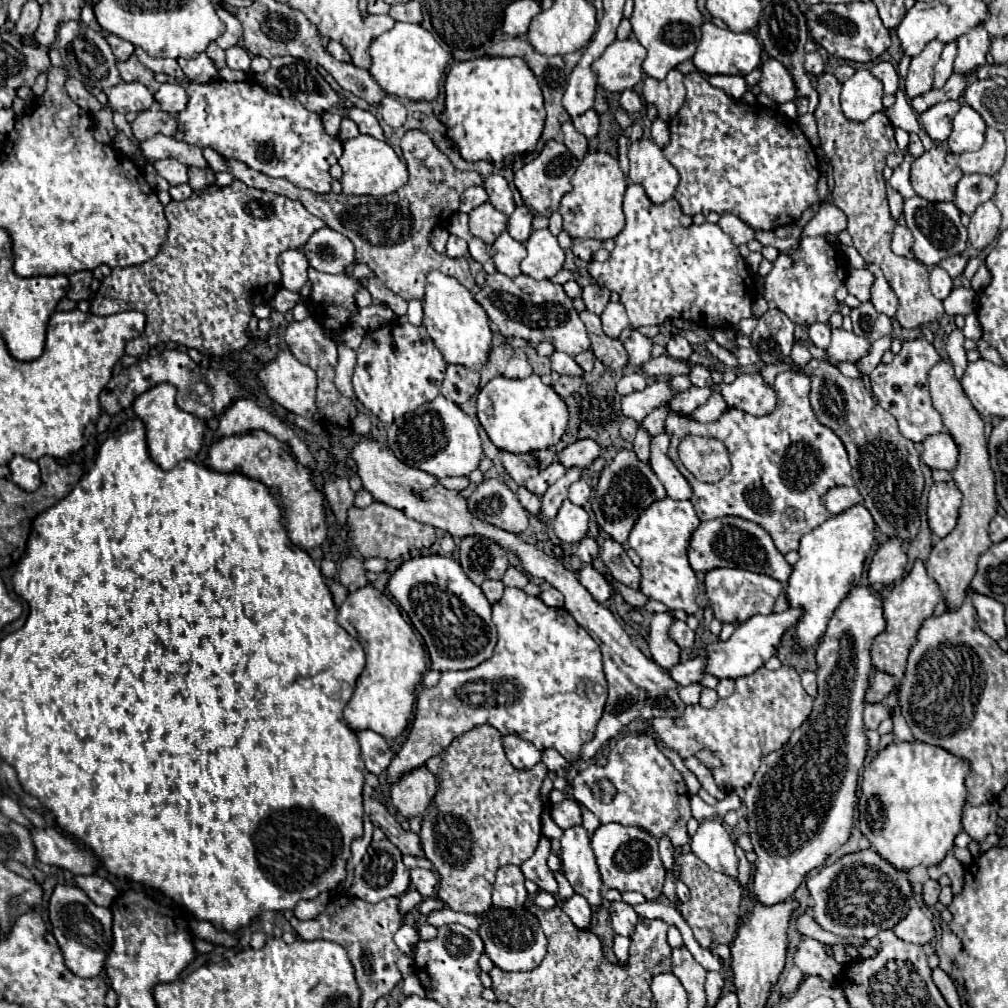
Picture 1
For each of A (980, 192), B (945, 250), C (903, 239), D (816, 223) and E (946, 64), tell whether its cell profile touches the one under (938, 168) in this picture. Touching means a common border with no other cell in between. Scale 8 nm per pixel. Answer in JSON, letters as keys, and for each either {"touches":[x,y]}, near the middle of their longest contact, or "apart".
{"A":{"touches":[955,187]},"B":{"touches":[932,201]},"C":"apart","D":"apart","E":"apart"}

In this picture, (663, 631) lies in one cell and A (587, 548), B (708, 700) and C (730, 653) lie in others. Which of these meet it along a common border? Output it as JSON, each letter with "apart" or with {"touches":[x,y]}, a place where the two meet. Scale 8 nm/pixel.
{"A":"apart","B":"apart","C":"apart"}

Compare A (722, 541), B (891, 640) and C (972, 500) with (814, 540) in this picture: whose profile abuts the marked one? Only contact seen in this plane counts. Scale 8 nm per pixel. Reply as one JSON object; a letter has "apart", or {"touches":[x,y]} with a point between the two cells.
{"A":{"touches":[789,576]},"B":"apart","C":"apart"}

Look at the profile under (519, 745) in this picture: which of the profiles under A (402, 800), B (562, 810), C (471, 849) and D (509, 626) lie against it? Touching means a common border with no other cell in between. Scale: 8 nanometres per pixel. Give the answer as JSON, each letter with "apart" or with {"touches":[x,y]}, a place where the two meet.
{"A":"apart","B":"apart","C":{"touches":[509,759]},"D":{"touches":[523,739]}}

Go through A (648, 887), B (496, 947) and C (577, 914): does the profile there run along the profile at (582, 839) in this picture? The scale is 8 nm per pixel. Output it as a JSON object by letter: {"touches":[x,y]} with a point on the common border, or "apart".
{"A":{"touches":[595,859]},"B":"apart","C":{"touches":[585,899]}}

